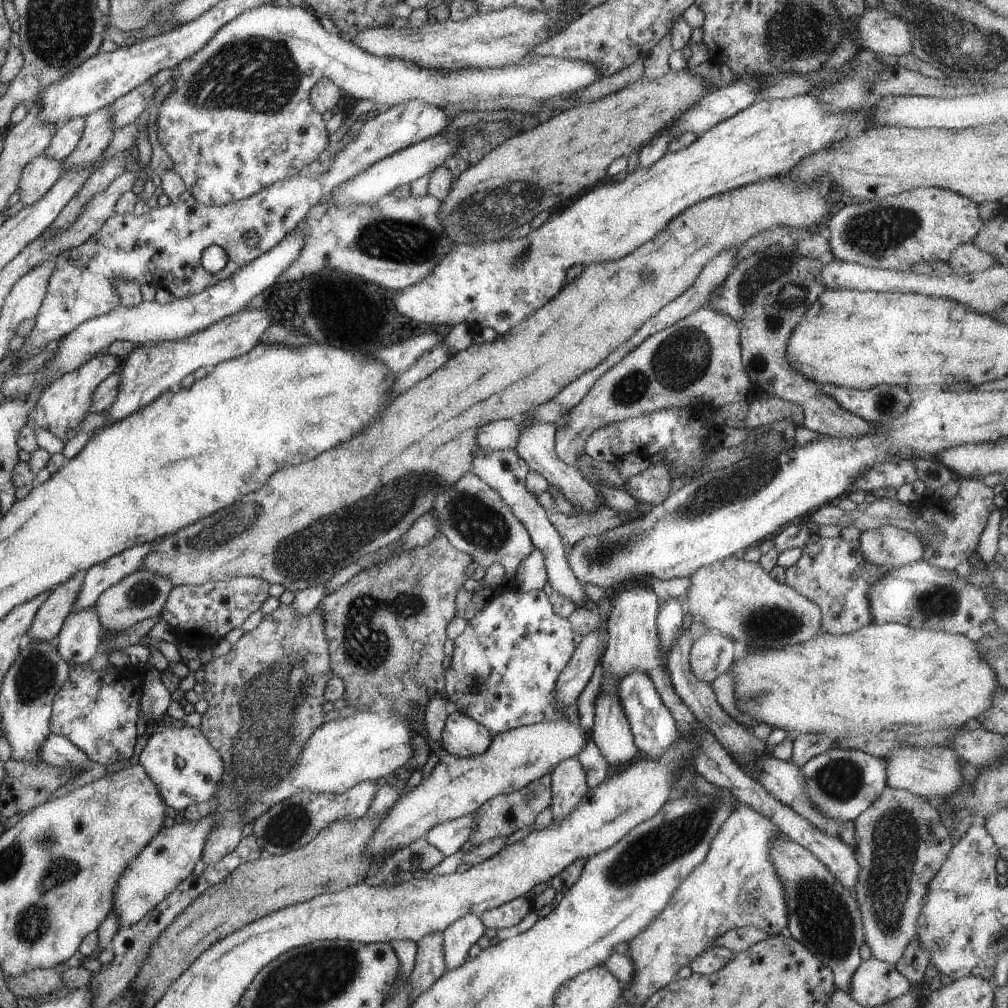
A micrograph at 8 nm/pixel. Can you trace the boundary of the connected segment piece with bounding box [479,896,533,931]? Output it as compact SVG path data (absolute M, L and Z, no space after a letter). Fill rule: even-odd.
M520 896L493 910L486 910L479 918L486 929L498 931L499 929L512 928L518 925L532 909L531 900L526 896Z

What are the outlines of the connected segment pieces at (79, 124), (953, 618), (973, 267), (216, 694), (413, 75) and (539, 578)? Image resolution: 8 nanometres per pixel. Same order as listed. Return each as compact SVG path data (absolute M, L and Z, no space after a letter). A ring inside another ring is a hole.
M86 117L74 118L66 122L54 133L50 146L46 148L42 155L55 161L63 161L69 154L72 154L72 151L83 137L85 124Z
M924 561L911 563L898 569L888 571L874 586L870 586L870 612L873 622L877 624L897 623L909 628L921 630L942 630L953 634L964 634L971 628L980 627L992 616L994 596L986 592L985 587L974 586L955 571L941 570Z
M974 242L956 247L948 263L955 275L986 271L998 264L994 255L986 253Z
M280 604L274 612L264 615L262 622L251 632L245 632L224 656L213 658L203 666L206 673L204 693L208 710L202 716L199 730L223 760L224 774L216 792L213 805L216 825L210 830L202 862L216 864L244 840L242 832L246 816L242 810L250 804L250 798L260 796L266 790L274 790L301 760L309 739L323 725L330 722L326 704L330 703L330 682L334 682L333 660L329 652L329 638L325 624L325 612L316 608L310 614L298 614L297 608Z
M266 4L246 10L228 22L202 50L176 66L172 74L175 76L172 92L162 102L156 118L157 137L172 159L173 170L185 182L190 194L198 202L212 206L252 197L267 186L304 173L305 168L321 156L328 148L328 132L324 130L318 111L310 106L310 90L324 78L344 86L344 93L358 101L372 101L376 108L391 108L410 100L443 107L445 104L477 104L506 97L546 100L568 95L602 78L602 66L586 60L540 57L502 68L438 72L400 58L380 58L369 54L342 39L338 31L326 31L320 18L305 6Z
M534 550L519 566L511 581L522 592L543 590L547 582L546 558L540 550Z

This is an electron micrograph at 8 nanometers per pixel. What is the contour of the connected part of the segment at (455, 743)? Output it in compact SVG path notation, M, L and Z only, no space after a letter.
M454 709L446 720L440 738L441 746L447 754L470 757L484 754L492 744L493 736L488 728Z

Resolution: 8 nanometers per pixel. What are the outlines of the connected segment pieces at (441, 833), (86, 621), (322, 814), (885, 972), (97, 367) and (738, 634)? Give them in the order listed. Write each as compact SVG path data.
M470 812L455 820L448 820L434 826L424 838L428 844L440 850L446 857L451 856L460 851L470 840L475 828L474 818L476 812Z
M94 608L73 610L64 628L53 642L70 666L86 665L99 652L104 638L100 618Z
M374 780L363 781L350 788L346 793L325 794L320 792L302 792L287 801L272 806L254 822L253 834L258 838L258 846L269 855L284 855L292 850L309 845L322 830L335 821L348 818L350 822L367 815L371 803L378 792Z
M872 957L854 972L849 996L861 1006L876 1007L907 994L912 986L894 964Z
M106 353L94 355L85 365L74 372L65 374L62 378L56 379L49 387L41 392L37 402L37 409L33 414L33 422L36 427L52 432L65 444L78 434L80 424L92 410L93 394L97 386L105 381L112 372L116 372L118 360L114 355Z
M722 558L698 568L690 577L691 585L683 597L692 622L701 622L709 632L732 636L750 650L780 650L802 644L821 633L820 608L786 584L770 577L759 562Z

